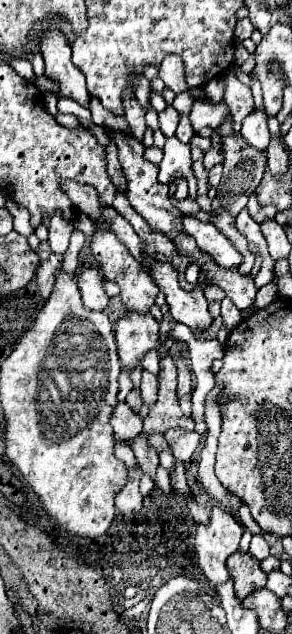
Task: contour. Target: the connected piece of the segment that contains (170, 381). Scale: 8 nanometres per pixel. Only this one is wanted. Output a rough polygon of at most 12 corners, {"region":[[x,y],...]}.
{"region":[[161,356],[159,396],[143,420],[143,434],[169,428],[193,431],[179,408],[177,370]]}

